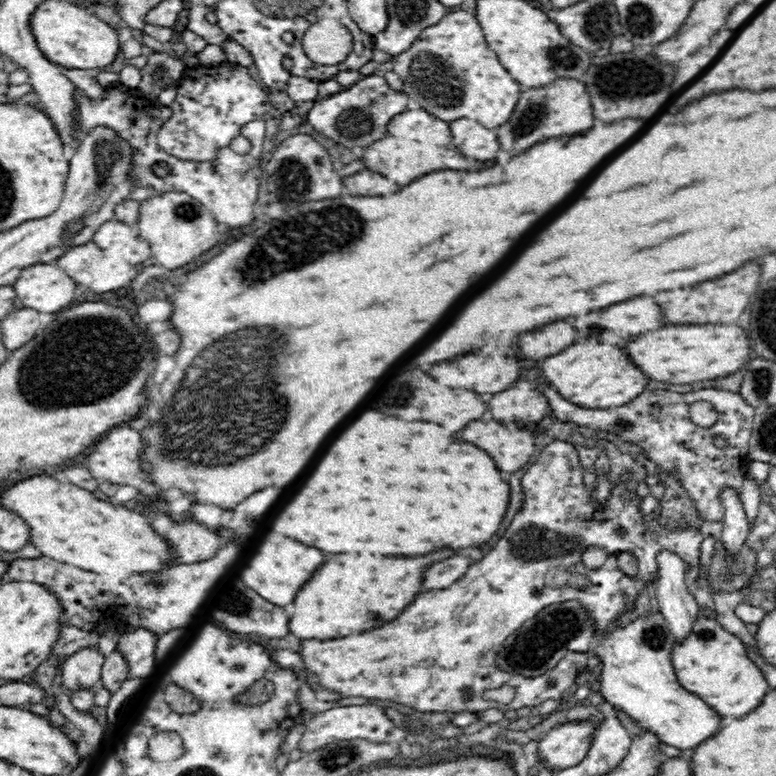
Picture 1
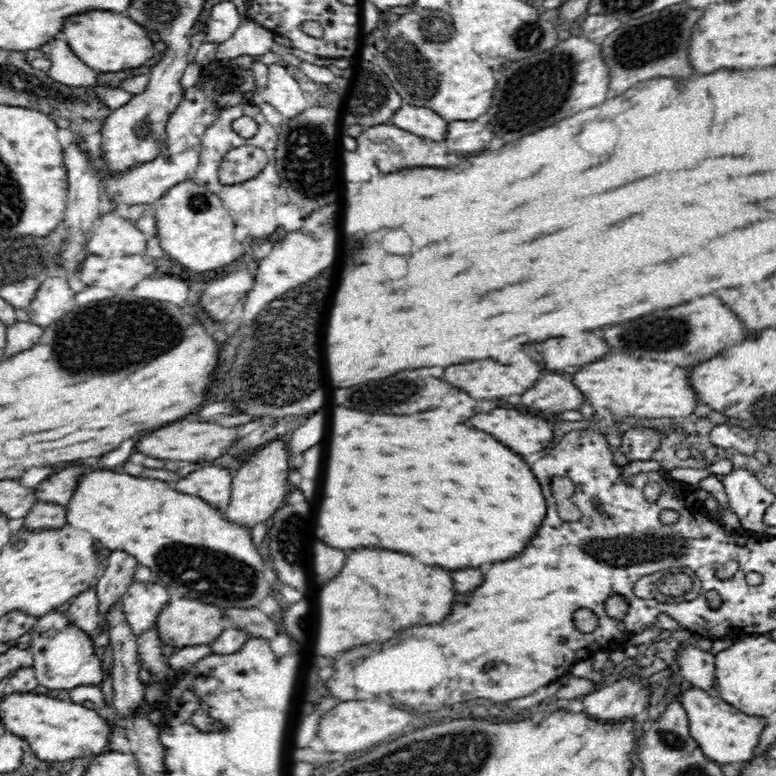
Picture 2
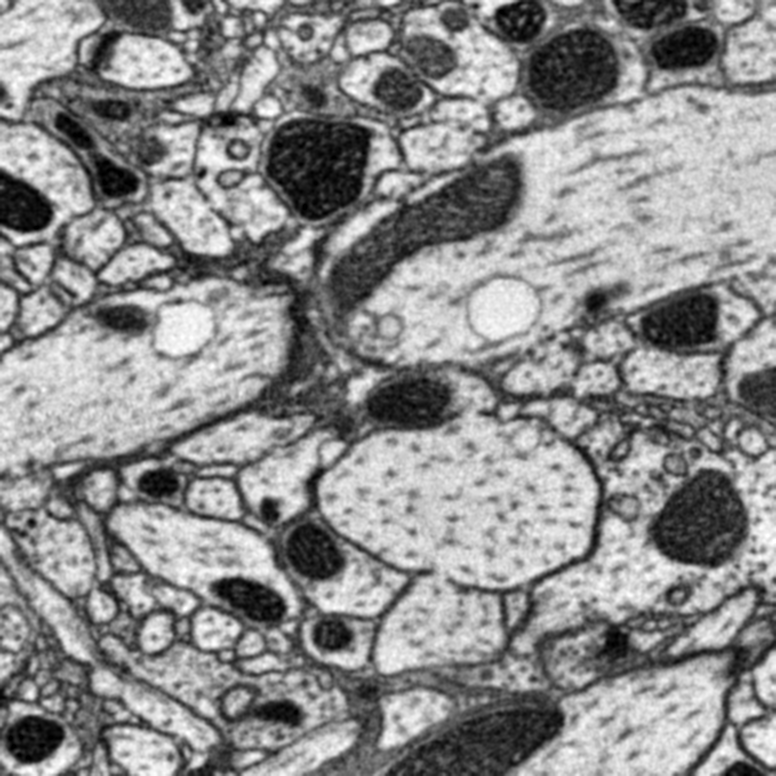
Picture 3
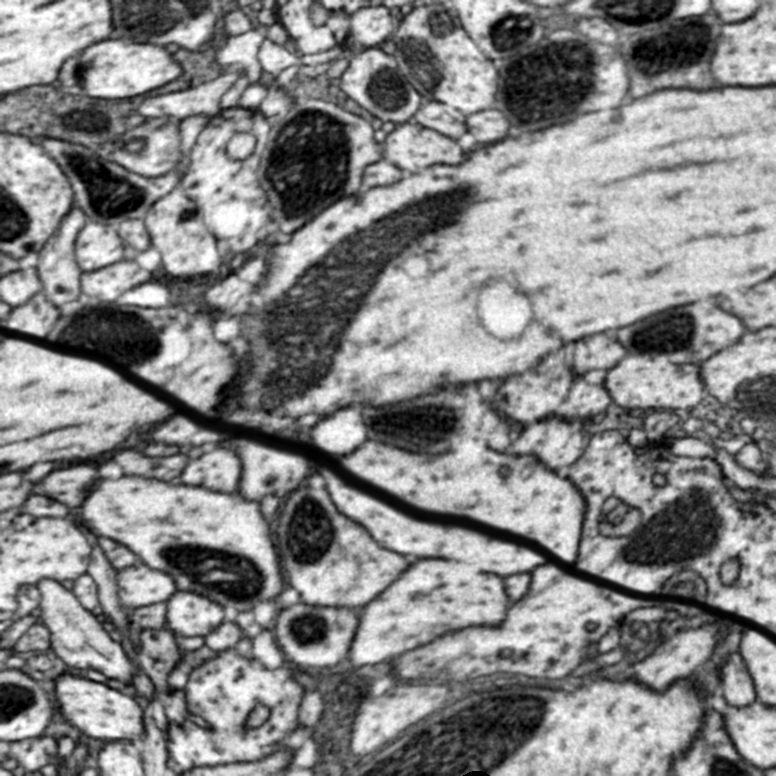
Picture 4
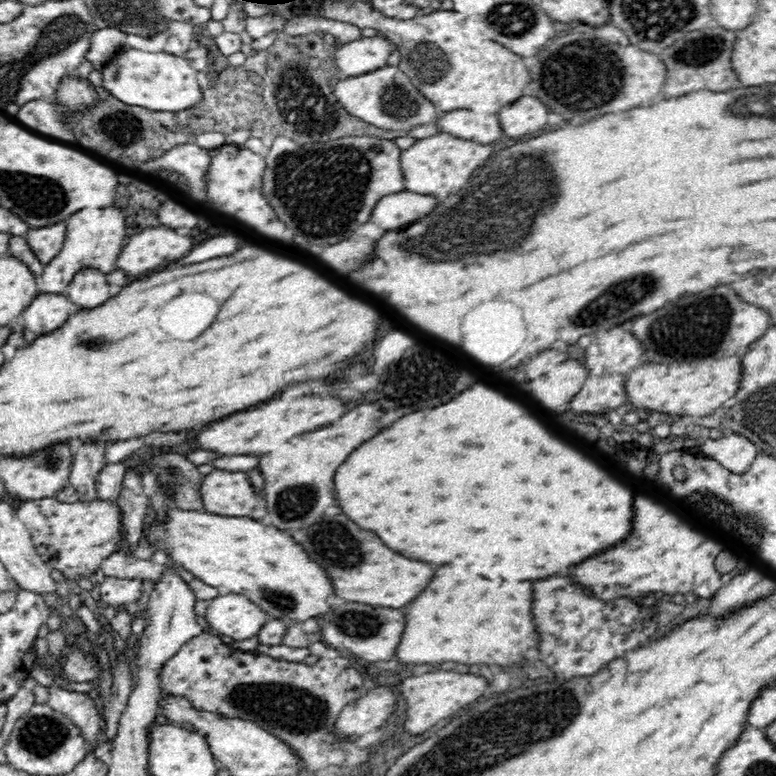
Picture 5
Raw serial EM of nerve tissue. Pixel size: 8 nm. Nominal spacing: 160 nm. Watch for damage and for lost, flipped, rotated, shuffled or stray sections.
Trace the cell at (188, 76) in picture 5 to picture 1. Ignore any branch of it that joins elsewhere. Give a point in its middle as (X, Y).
(67, 35)

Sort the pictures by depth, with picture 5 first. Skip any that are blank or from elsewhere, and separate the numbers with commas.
5, 3, 4, 2, 1

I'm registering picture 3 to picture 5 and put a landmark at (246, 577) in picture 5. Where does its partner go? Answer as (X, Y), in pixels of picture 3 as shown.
(242, 584)

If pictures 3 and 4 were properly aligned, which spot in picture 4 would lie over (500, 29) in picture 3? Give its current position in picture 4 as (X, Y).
(484, 36)

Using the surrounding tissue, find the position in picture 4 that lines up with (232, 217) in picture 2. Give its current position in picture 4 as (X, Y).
(210, 228)

